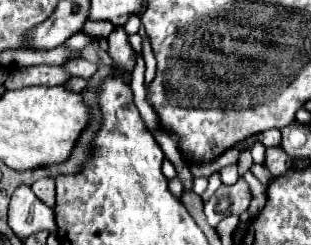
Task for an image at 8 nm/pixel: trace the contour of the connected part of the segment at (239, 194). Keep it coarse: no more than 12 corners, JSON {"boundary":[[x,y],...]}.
{"boundary":[[241,178],[219,186],[205,204],[215,228],[229,214],[241,214],[253,198]]}

